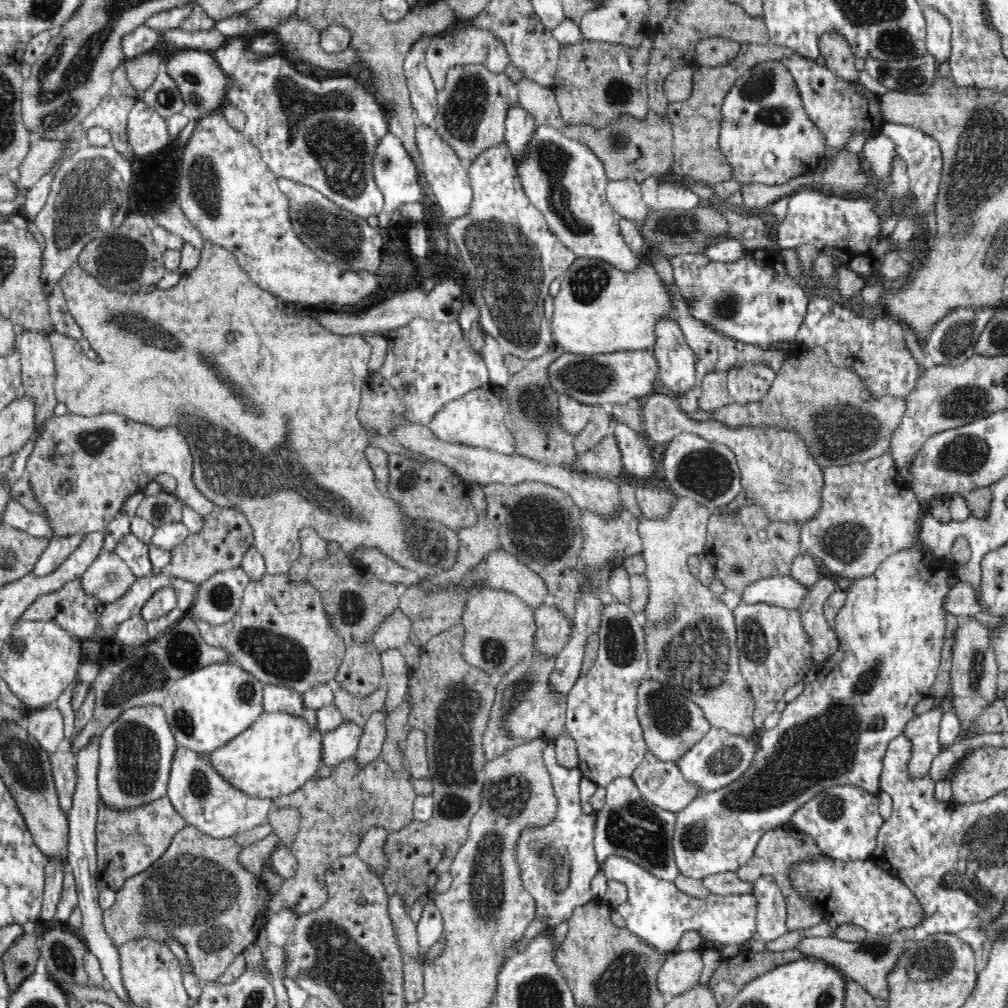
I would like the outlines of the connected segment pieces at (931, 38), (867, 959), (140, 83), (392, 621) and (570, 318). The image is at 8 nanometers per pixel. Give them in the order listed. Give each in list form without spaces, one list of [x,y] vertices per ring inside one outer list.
[[[932,6],[922,7],[922,13],[926,19],[925,43],[928,53],[935,59],[937,67],[940,67],[940,64],[949,61],[952,51],[951,26],[946,17]]]
[[[811,937],[801,941],[797,949],[810,957],[819,957],[828,963],[839,966],[848,977],[852,977],[862,988],[875,997],[881,1006],[888,998],[888,972],[896,966],[903,953],[908,951],[908,942],[892,942],[886,938],[867,942],[843,942],[830,937]]]
[[[161,51],[143,53],[132,59],[126,58],[124,67],[130,84],[139,92],[140,96],[144,90],[152,86],[156,76],[162,69],[164,58]]]
[[[397,607],[378,625],[371,643],[378,653],[390,648],[402,649],[409,642],[411,628],[410,619]]]
[[[574,259],[560,280],[559,293],[553,298],[550,329],[553,344],[579,355],[652,349],[656,322],[664,316],[676,321],[676,311],[654,265],[637,259],[639,265],[629,273],[600,259]]]

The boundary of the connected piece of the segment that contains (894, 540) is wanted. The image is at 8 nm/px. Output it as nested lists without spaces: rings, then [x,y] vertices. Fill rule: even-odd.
[[[884,452],[864,463],[823,468],[823,476],[820,510],[812,520],[806,520],[799,526],[804,553],[814,557],[826,571],[852,580],[864,578],[876,572],[876,568],[891,554],[914,548],[918,544],[918,506],[909,495],[906,495],[907,482],[900,476],[890,453]]]

